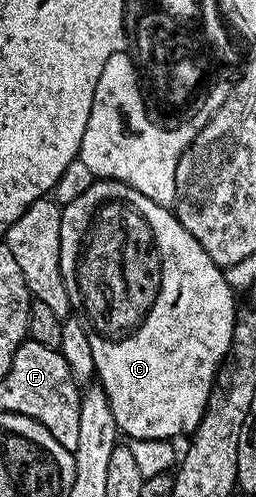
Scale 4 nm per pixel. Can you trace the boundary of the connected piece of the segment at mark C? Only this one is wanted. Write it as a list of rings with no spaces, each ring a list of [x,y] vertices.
[[[100,178],[94,179],[91,186],[87,186],[87,190],[83,190],[83,194],[79,194],[79,198],[75,198],[75,202],[64,205],[61,209],[61,233],[59,234],[59,266],[61,267],[61,273],[63,274],[63,282],[67,286],[67,298],[69,299],[70,305],[74,309],[77,308],[80,315],[83,317],[84,323],[92,330],[87,332],[87,339],[91,342],[92,357],[94,359],[94,370],[96,372],[95,380],[100,388],[105,391],[107,398],[109,399],[109,405],[111,406],[111,414],[115,414],[115,422],[117,423],[118,429],[122,433],[125,432],[129,435],[130,441],[135,440],[168,440],[170,442],[176,441],[176,436],[188,437],[190,434],[197,431],[199,422],[203,418],[205,413],[205,407],[209,405],[209,395],[213,392],[213,389],[217,383],[217,373],[220,372],[222,364],[225,363],[227,357],[230,355],[233,347],[233,327],[237,324],[237,318],[239,315],[239,307],[233,301],[235,296],[235,289],[227,282],[224,271],[209,257],[207,250],[203,250],[201,243],[194,238],[191,234],[187,234],[187,230],[177,220],[176,215],[166,205],[160,204],[159,202],[151,202],[151,198],[147,198],[144,194],[139,194],[139,190],[135,190],[131,186],[127,186],[123,182],[118,180],[103,180]]]

